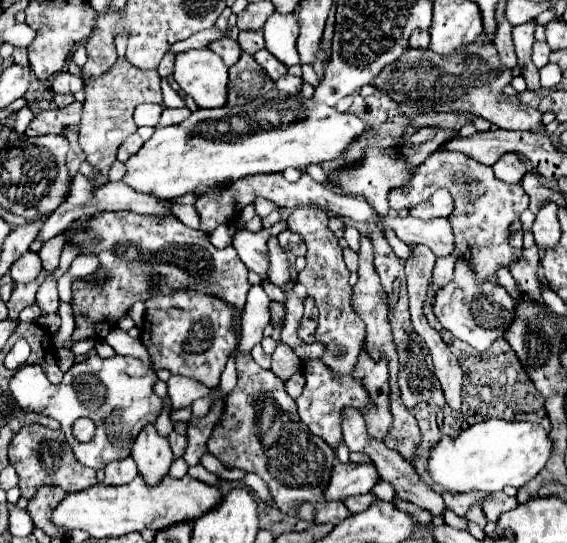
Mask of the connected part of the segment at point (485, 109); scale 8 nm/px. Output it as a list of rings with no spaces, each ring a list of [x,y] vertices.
[[[470,44],[470,48],[460,48],[452,56],[436,56],[434,52],[406,50],[404,56],[384,68],[380,76],[372,82],[378,90],[390,94],[398,104],[418,106],[436,112],[470,112],[492,122],[504,130],[520,132],[544,132],[542,112],[522,104],[518,98],[502,94],[502,88],[512,80],[512,70],[504,68],[498,60],[494,44]]]

